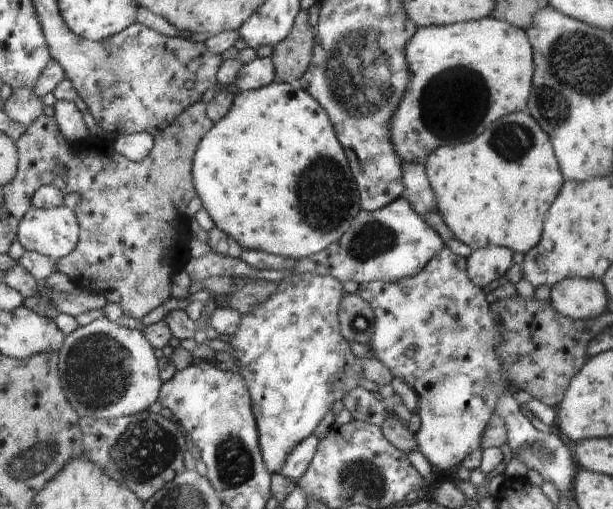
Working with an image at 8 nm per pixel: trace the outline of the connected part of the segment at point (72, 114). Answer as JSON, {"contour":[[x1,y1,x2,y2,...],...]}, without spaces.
{"contour":[[58,100,54,105,55,118,62,137,68,142,76,142,90,137,89,129,83,121,81,111,71,101]]}

